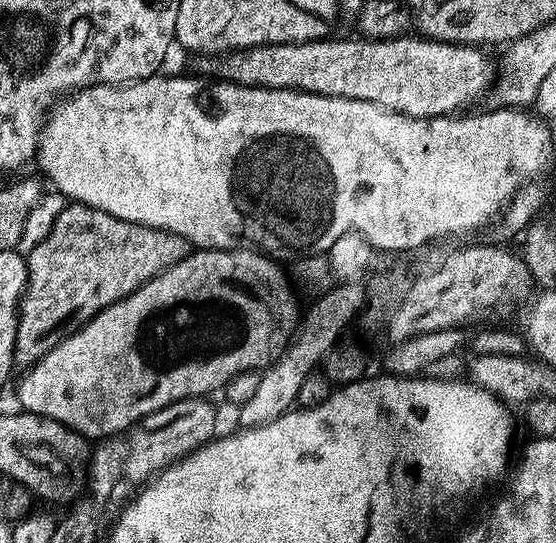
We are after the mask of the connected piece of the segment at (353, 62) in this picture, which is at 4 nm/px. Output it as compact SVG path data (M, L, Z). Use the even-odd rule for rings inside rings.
M331 36L331 37L328 37L328 38L327 38L327 39L326 39L326 40L320 40L320 41L318 41L318 42L294 42L294 43L293 43L293 44L273 44L273 45L272 45L272 46L254 46L254 47L253 47L253 48L245 48L245 49L244 49L244 50L233 50L233 51L231 51L231 53L229 53L229 54L220 54L220 55L218 55L218 58L217 58L217 62L219 62L219 74L218 74L218 77L219 77L219 78L220 78L220 79L222 79L222 81L224 81L224 82L236 82L236 84L237 84L237 85L238 85L238 86L264 86L264 87L265 87L265 88L273 88L273 89L274 89L274 90L303 90L303 91L305 91L305 93L306 93L306 94L320 94L320 95L321 95L321 96L333 96L333 97L334 97L334 98L352 98L352 99L353 99L353 100L365 100L365 101L366 101L366 102L376 102L376 103L377 103L377 105L378 105L378 106L383 106L383 107L384 107L384 108L386 108L386 109L387 109L387 110L396 110L396 112L397 112L397 113L399 113L399 114L408 114L408 115L409 115L409 117L411 117L411 118L441 118L441 117L444 117L444 116L451 116L451 115L454 115L454 114L455 114L455 113L456 113L456 112L459 112L459 111L462 111L462 110L463 110L463 109L464 109L464 108L467 108L467 107L463 107L463 108L462 108L462 106L467 106L467 105L469 105L469 104L470 104L470 102L475 102L475 101L477 101L477 100L478 100L478 98L479 98L479 97L481 97L481 96L482 96L482 94L483 94L483 93L484 93L484 94L483 94L483 97L484 97L484 95L486 95L486 94L487 94L487 93L488 93L488 91L490 91L490 90L491 90L491 89L492 89L492 86L493 86L493 83L494 83L494 81L495 81L495 79L496 79L496 77L497 77L497 66L496 66L496 63L495 63L495 62L493 62L493 63L491 63L491 62L490 62L490 60L489 60L489 59L487 59L487 58L486 58L486 56L485 56L485 55L483 55L483 54L482 54L482 52L481 52L481 51L479 51L479 50L482 50L482 49L480 49L480 47L479 47L479 46L478 46L478 45L475 45L475 44L460 44L460 43L457 43L457 42L436 42L436 41L434 41L434 40L432 40L432 39L430 39L430 38L424 38L424 37L422 37L422 36L414 36L414 37L415 37L415 38L407 38L407 37L408 37L408 36L396 36L396 37L394 37L394 38L376 38L376 39L374 39L374 40L372 40L372 39L370 39L370 38L368 38L368 37L366 37L366 36L354 36L354 37L355 37L355 38L334 38L334 36Z

